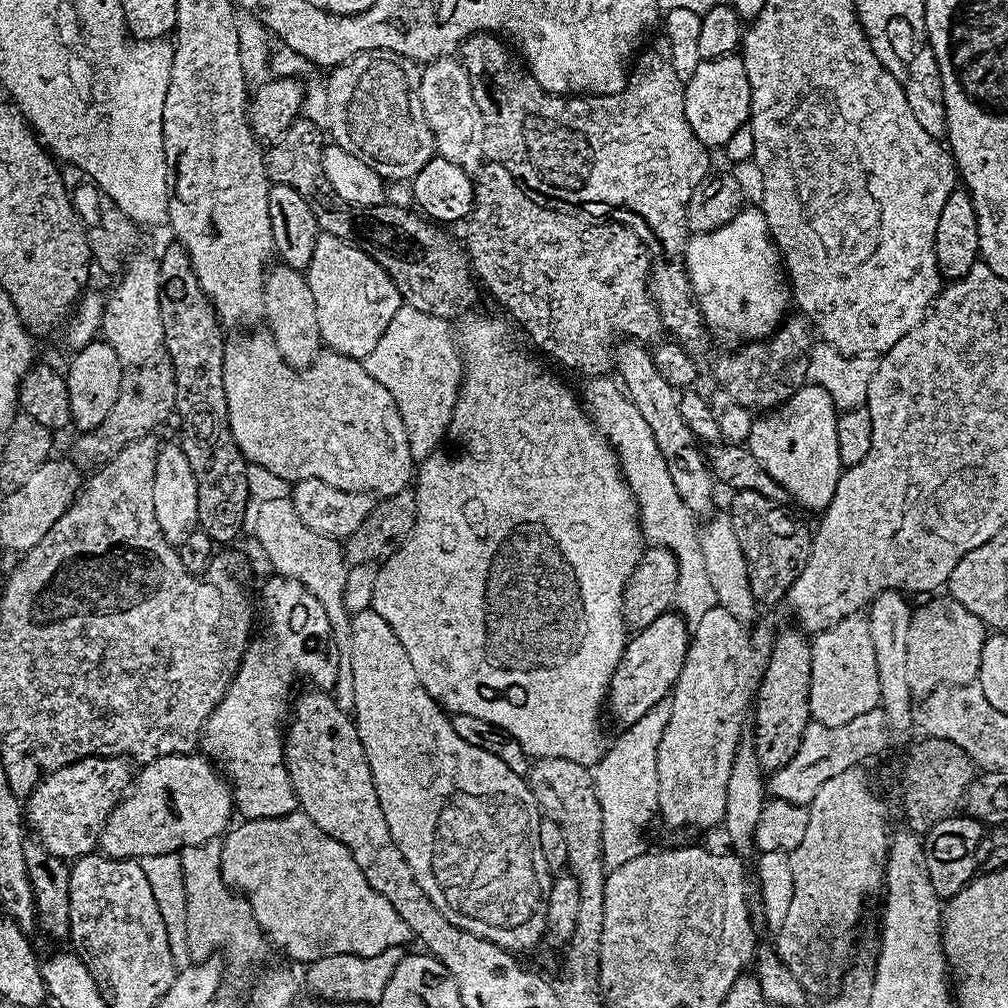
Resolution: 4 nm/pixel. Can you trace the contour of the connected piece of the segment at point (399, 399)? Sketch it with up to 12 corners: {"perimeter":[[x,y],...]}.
{"perimeter":[[401,303],[362,361],[410,454],[441,447],[462,383],[447,319]]}

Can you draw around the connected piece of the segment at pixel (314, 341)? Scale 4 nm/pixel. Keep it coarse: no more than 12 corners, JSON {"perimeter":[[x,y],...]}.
{"perimeter":[[283,262],[264,278],[263,319],[291,368],[322,348],[314,294]]}

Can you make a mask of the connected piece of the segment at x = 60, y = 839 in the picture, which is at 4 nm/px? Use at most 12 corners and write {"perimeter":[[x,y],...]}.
{"perimeter":[[91,756],[26,798],[35,839],[65,862],[93,855],[130,787],[129,761]]}

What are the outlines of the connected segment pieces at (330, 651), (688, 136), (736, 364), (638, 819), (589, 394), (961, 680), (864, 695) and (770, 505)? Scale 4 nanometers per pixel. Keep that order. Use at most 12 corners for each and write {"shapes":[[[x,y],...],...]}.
{"shapes":[[[263,581],[269,656],[245,655],[202,752],[245,821],[297,811],[288,691],[342,656],[302,582]],[[499,35],[458,49],[485,161],[538,206],[625,224],[663,331],[709,149],[657,38],[609,96],[545,92]],[[789,315],[717,358],[731,403],[775,410],[804,387],[814,329]],[[671,703],[627,725],[594,768],[605,869],[645,851]],[[615,379],[582,407],[620,462],[643,539],[680,567],[675,611],[717,607],[698,526],[638,406]],[[952,597],[912,613],[906,684],[973,683],[987,625]],[[868,625],[815,633],[808,714],[842,726],[880,702]],[[754,490],[730,515],[750,590],[783,601],[812,546],[810,528]]]}

